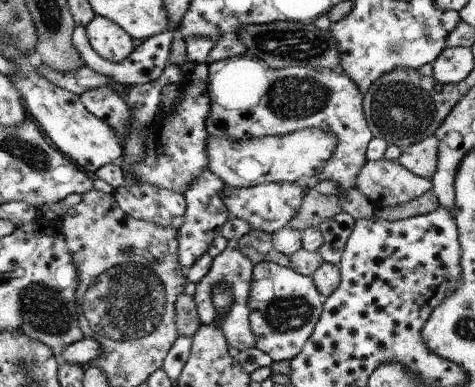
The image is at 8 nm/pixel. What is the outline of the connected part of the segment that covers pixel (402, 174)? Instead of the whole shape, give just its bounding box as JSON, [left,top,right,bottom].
[356,160,433,210]

